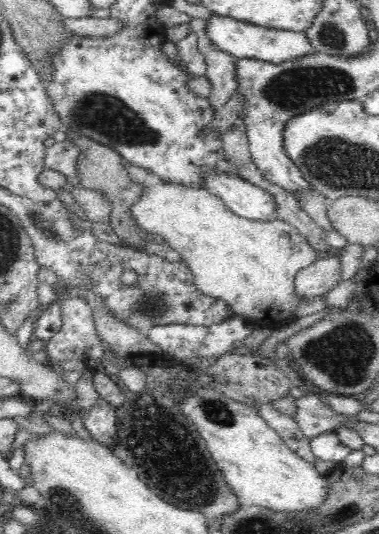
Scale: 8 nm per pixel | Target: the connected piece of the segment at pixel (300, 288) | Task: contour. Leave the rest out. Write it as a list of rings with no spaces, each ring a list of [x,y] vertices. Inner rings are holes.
[[[325,255],[298,271],[294,283],[296,292],[310,299],[317,295],[324,296],[340,283],[340,279],[342,279],[341,257]]]

